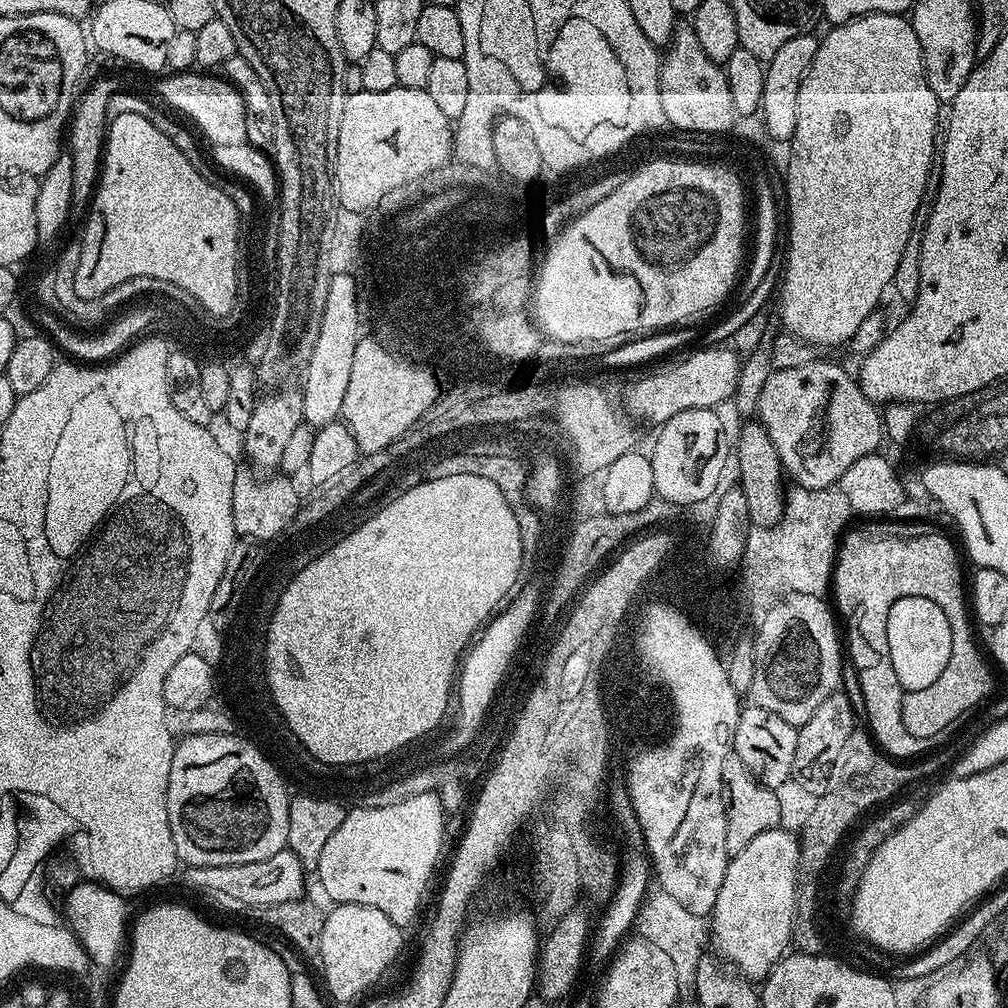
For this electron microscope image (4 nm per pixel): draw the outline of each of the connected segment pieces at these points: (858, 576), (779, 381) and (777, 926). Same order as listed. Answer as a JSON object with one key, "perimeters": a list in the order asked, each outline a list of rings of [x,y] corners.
{"perimeters":[[[[851,529],[847,531],[843,538],[841,539],[839,548],[837,550],[837,556],[835,558],[835,566],[833,567],[832,575],[832,595],[836,600],[835,607],[839,612],[839,615],[846,621],[846,624],[864,624],[864,628],[873,628],[874,626],[883,625],[886,617],[890,612],[890,607],[892,607],[894,601],[900,601],[902,598],[906,597],[920,597],[927,598],[930,602],[934,602],[944,614],[946,614],[946,620],[949,625],[956,624],[956,632],[973,632],[974,624],[970,615],[970,608],[968,605],[968,592],[966,589],[966,578],[964,580],[962,576],[962,568],[960,566],[960,560],[956,552],[955,546],[952,544],[951,540],[946,538],[945,533],[942,532],[929,532],[930,534],[922,534],[920,536],[914,536],[912,538],[894,538],[888,536],[886,538],[876,538],[871,536],[871,534],[866,530],[854,530]]],[[[815,359],[796,368],[774,370],[762,388],[757,408],[759,423],[770,434],[785,473],[797,487],[814,491],[835,487],[858,458],[873,455],[885,435],[882,412],[862,394],[857,379],[840,365]]],[[[771,828],[758,834],[758,838],[754,838],[754,842],[746,846],[746,850],[729,859],[726,878],[722,878],[722,890],[718,890],[718,902],[710,917],[710,944],[716,947],[715,955],[721,961],[729,960],[737,973],[752,982],[763,981],[769,970],[782,959],[792,944],[793,920],[796,919],[800,841],[793,833],[791,836],[786,828]]]]}

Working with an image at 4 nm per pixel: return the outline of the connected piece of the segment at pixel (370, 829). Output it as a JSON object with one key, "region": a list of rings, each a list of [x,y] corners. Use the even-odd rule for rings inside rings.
{"region":[[[435,791],[406,798],[396,805],[377,808],[353,807],[344,816],[342,826],[330,834],[322,849],[322,858],[315,871],[326,895],[336,904],[374,906],[390,918],[390,922],[407,926],[420,908],[420,899],[432,880],[432,871],[440,860],[440,847],[444,844],[444,804]]]}

